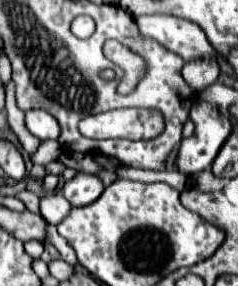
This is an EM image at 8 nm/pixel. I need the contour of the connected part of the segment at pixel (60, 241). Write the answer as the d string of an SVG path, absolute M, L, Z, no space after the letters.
M47 223L47 235L46 242L52 244L57 248L61 254L61 258L66 261L71 266L76 266L79 264L75 251L68 244L68 242L59 235L57 227Z

